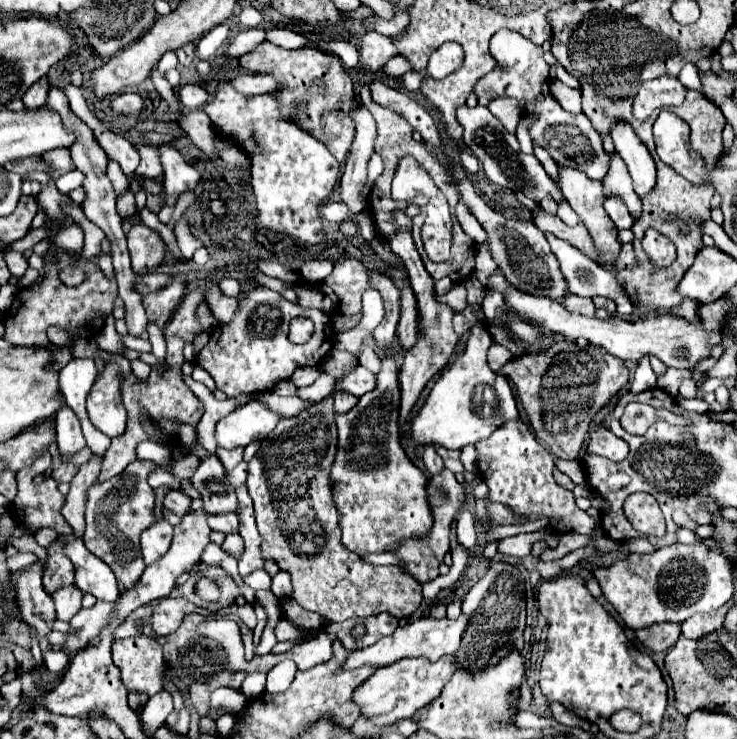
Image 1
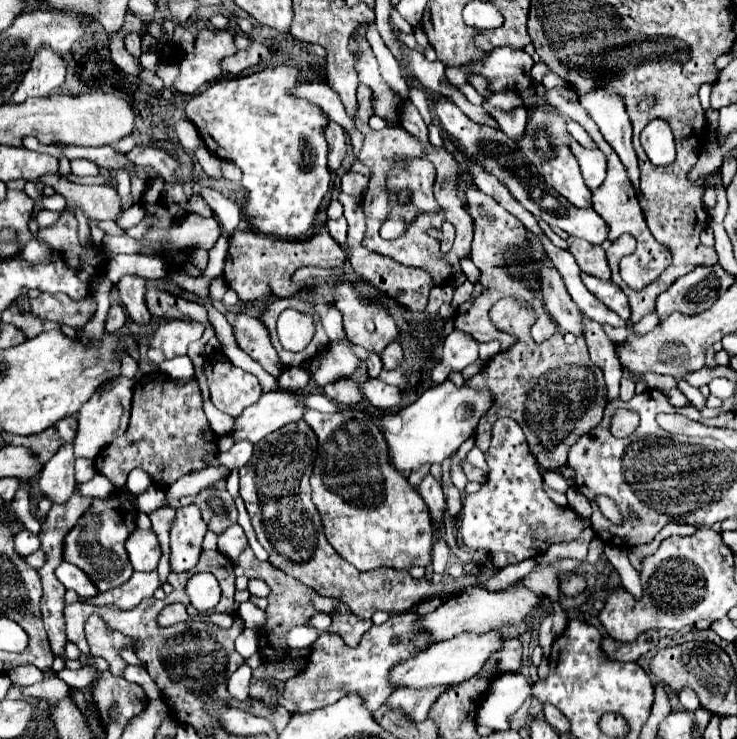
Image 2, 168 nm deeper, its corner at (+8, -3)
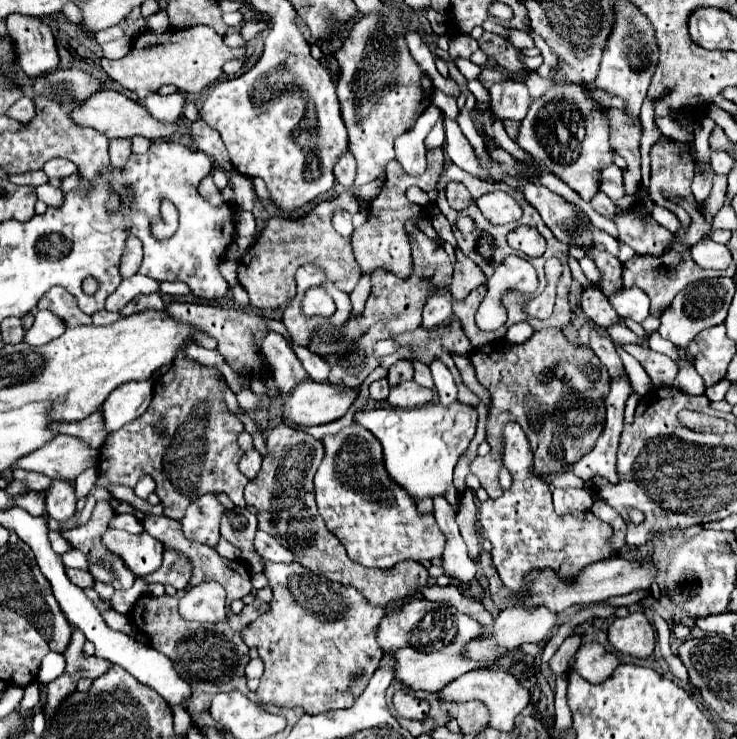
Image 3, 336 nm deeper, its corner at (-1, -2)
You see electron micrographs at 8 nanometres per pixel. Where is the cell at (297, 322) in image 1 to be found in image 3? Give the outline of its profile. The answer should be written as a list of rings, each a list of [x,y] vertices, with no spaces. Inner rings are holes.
[[[313,287],[305,293],[303,297],[303,315],[319,315],[329,319],[335,313],[335,303],[333,299],[327,295],[325,289],[321,287]]]

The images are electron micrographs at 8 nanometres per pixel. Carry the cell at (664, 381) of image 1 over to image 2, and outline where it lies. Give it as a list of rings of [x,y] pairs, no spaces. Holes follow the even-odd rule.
[[[683,380],[677,382],[677,387],[683,392],[696,409],[701,410],[705,406],[706,398],[701,394],[699,388],[690,386]]]

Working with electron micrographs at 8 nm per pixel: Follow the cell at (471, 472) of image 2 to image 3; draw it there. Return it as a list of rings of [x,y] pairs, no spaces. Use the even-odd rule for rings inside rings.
[[[543,329],[521,345],[499,339],[487,343],[487,347],[477,347],[471,351],[471,363],[477,369],[479,383],[491,393],[487,421],[487,443],[491,445],[491,453],[475,457],[469,471],[479,477],[481,487],[491,499],[503,493],[497,471],[503,467],[499,463],[499,429],[503,429],[505,423],[517,421],[527,433],[535,455],[533,469],[537,475],[563,473],[595,447],[605,425],[603,399],[609,393],[609,373],[589,347],[571,343],[563,331]],[[553,379],[559,381],[559,387],[553,387],[553,391],[549,387],[547,393],[545,383]],[[581,403],[585,403],[585,407],[579,407]]]

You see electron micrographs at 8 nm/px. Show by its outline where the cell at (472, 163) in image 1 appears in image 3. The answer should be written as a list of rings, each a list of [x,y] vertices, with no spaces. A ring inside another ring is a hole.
[[[441,115],[435,127],[431,129],[431,133],[427,135],[425,145],[431,149],[431,147],[443,147],[443,143],[445,143],[445,129],[443,129],[443,115]]]

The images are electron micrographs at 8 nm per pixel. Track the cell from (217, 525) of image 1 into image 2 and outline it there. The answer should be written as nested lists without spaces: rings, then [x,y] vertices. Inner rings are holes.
[[[234,524],[230,526],[224,534],[218,536],[218,550],[224,554],[224,556],[230,556],[230,560],[236,560],[242,552],[242,548],[248,546],[248,538],[242,530],[242,526]]]

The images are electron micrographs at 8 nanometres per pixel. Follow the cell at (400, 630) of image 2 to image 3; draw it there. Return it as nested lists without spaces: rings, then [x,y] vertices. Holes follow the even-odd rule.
[[[427,599],[407,601],[401,611],[383,617],[377,629],[377,643],[385,655],[393,655],[393,677],[413,691],[439,691],[459,675],[481,667],[481,663],[469,661],[461,655],[463,645],[481,635],[483,627],[469,615],[459,613],[453,607],[431,603]]]

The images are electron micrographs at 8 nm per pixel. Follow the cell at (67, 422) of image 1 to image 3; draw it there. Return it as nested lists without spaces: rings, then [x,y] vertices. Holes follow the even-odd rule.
[[[55,479],[47,493],[47,513],[49,517],[57,521],[65,521],[77,511],[77,499],[75,499],[75,481],[67,479]]]

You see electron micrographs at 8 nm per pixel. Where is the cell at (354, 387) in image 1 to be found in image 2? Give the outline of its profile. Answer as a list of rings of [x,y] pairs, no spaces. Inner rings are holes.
[[[366,380],[362,384],[364,396],[370,400],[376,408],[394,408],[402,402],[402,390],[390,384],[384,384],[382,380]]]

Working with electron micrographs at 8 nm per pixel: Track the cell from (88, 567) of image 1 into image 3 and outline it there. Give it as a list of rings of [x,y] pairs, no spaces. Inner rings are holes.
[[[65,569],[67,577],[81,589],[87,589],[87,587],[93,587],[95,585],[95,579],[89,575],[89,571],[81,571],[81,569]]]

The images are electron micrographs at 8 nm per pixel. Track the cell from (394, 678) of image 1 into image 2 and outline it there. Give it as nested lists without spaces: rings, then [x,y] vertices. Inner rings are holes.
[[[488,632],[488,634],[460,634],[452,640],[444,640],[428,648],[426,652],[394,666],[390,678],[400,688],[426,688],[426,686],[438,686],[438,684],[460,684],[476,676],[488,658],[502,648],[504,634],[502,632]]]

